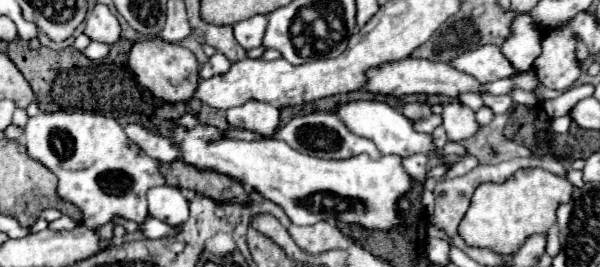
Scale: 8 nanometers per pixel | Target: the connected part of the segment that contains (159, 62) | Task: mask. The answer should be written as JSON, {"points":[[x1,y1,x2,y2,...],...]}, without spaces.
{"points":[[160,38,134,42,130,50,128,66,136,74,138,82,164,102,186,102,194,96,194,90,198,86,196,56,190,50,182,48,180,44,168,44,166,40,160,40]]}

